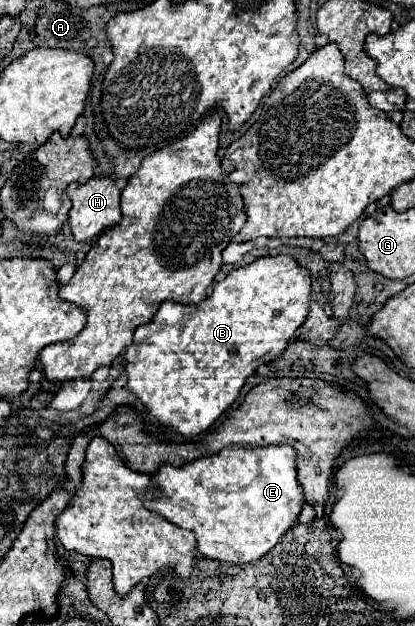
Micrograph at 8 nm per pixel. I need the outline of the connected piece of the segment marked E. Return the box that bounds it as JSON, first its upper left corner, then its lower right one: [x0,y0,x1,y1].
[143,444,303,564]

